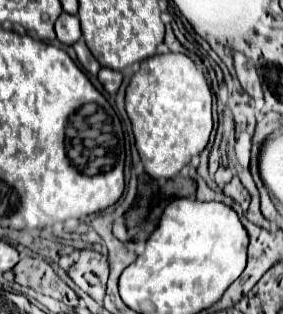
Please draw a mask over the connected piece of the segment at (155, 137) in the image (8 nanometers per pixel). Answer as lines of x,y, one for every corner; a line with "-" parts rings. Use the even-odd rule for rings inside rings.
184,53
154,55
140,63
140,69
126,87
126,113
132,123
136,149
140,153
144,171
154,179
174,179
192,157
200,155
208,145
212,133
212,91
202,71

